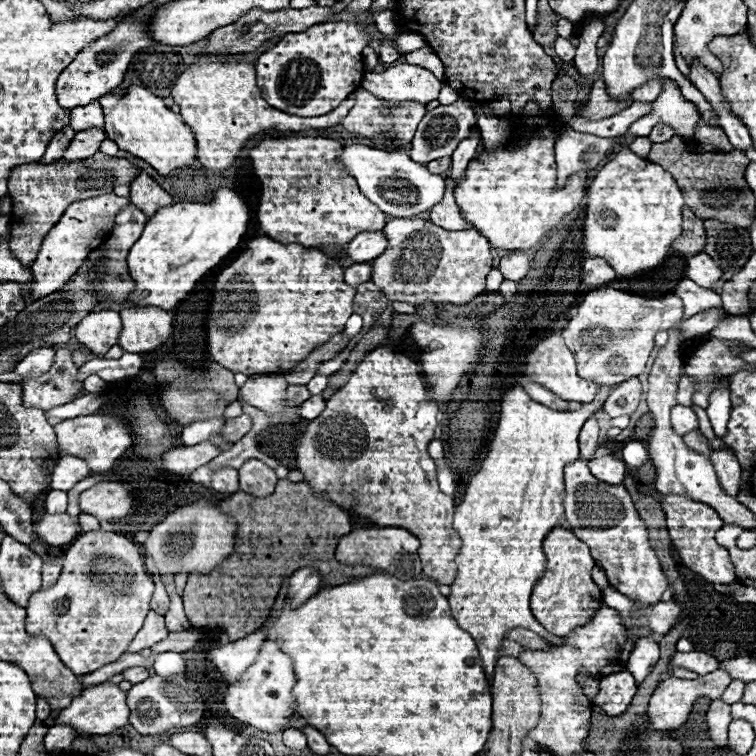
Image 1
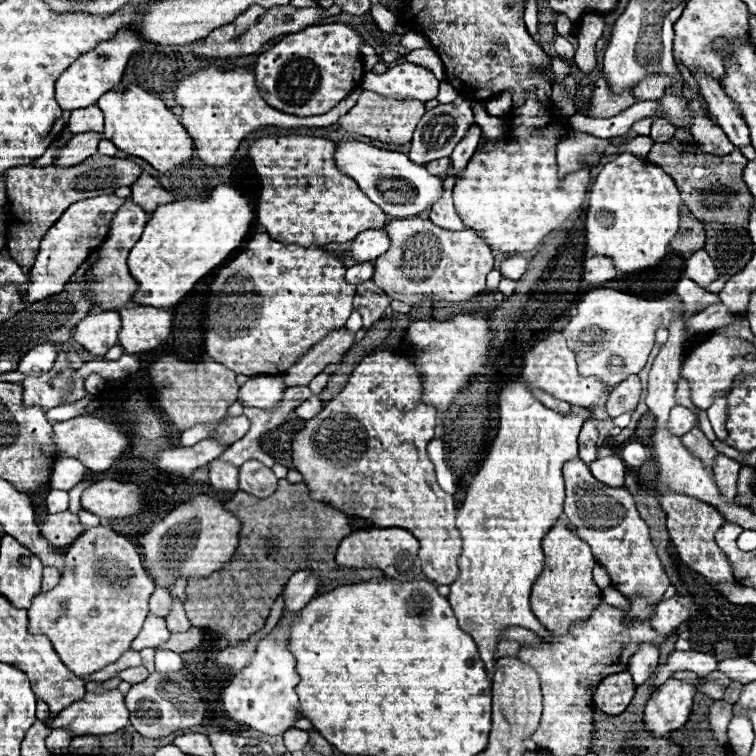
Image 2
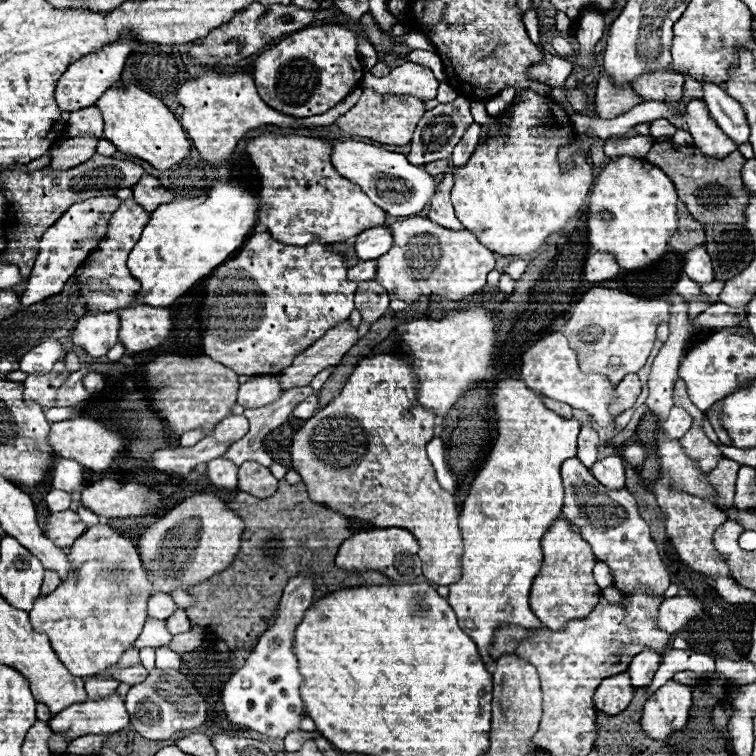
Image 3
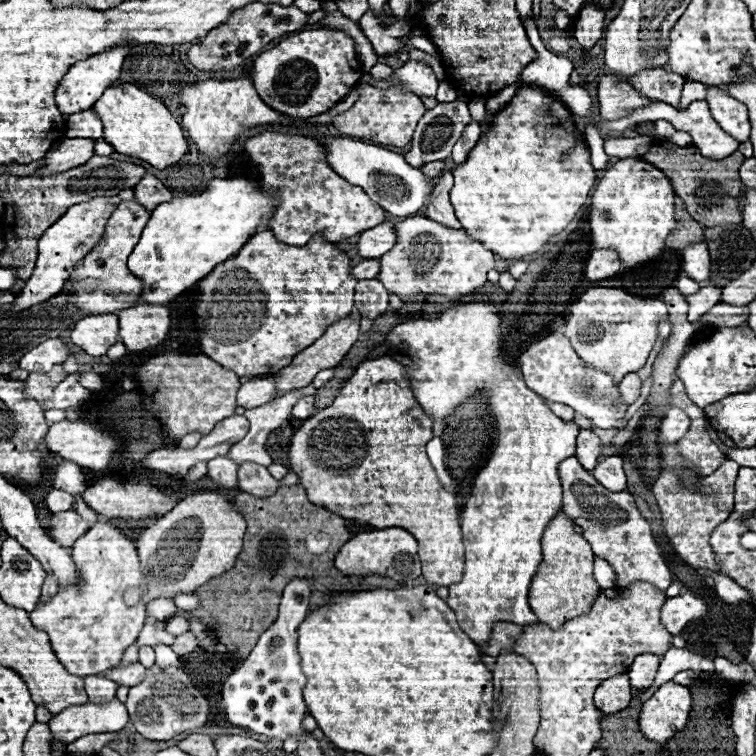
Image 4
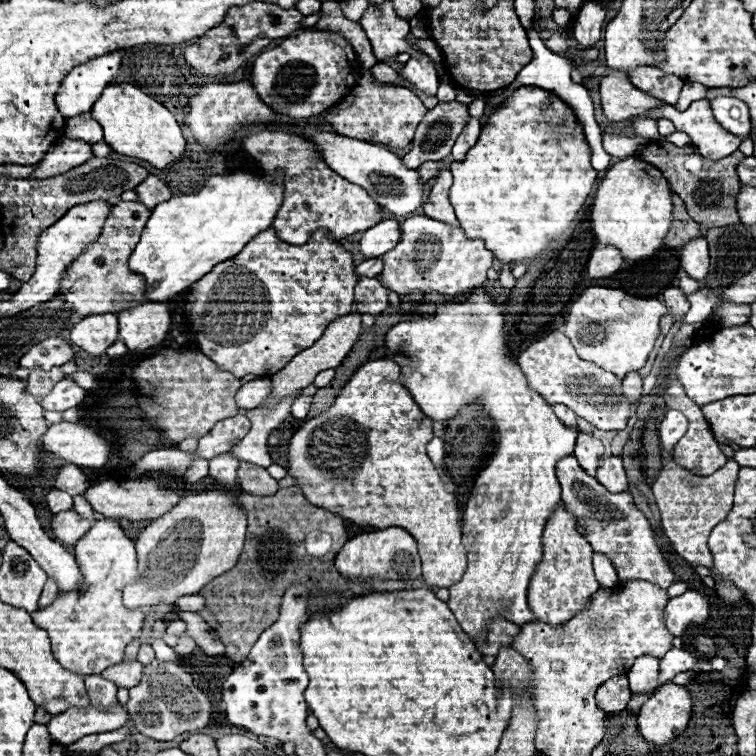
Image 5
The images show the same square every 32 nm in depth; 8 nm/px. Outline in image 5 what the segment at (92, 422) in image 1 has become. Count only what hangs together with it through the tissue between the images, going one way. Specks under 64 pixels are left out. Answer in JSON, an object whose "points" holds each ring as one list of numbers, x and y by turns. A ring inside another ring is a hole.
{"points":[[60,422,46,430,40,438,42,450,82,468,102,468,108,460,112,444,96,434,96,430,72,422]]}

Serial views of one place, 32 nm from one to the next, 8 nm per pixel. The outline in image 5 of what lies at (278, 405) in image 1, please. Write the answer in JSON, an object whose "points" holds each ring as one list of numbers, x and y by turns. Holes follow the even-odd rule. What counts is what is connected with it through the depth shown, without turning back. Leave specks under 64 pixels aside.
{"points":[[262,378,262,380,252,380,252,382,246,382,240,386,238,394,236,394,236,404,238,408,244,408,244,410,252,410,256,406,260,406,268,394,270,394,270,380,268,378]]}

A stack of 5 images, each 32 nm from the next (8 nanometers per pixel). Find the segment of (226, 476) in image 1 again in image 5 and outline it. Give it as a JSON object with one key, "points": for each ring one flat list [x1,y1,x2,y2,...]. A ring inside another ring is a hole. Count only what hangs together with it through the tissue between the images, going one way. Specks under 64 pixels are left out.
{"points":[[220,454,210,460,210,476,222,486,234,486,238,464,240,462,232,454]]}

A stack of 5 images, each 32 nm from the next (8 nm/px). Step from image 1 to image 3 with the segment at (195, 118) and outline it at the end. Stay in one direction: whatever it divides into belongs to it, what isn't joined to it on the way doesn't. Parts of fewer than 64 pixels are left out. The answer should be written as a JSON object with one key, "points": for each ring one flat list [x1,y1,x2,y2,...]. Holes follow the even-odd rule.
{"points":[[206,70,204,76,200,76,196,80,188,80,178,88,178,102,184,106,184,114,180,118,180,124,190,134,200,156,204,160,208,160,210,164,220,164,232,154,234,146,248,130,260,128,264,124,330,126,330,124,334,124,334,120,338,116,346,114,358,102,360,92,362,92,360,88,352,90,352,94,348,94,348,98,344,98,344,102,336,104,326,114,318,114,318,116,310,116,310,118,294,118,294,116,286,116,282,112,276,112,274,108,264,104,256,92,256,86,254,86,254,80,250,74,240,72,234,76,220,76,216,70]]}

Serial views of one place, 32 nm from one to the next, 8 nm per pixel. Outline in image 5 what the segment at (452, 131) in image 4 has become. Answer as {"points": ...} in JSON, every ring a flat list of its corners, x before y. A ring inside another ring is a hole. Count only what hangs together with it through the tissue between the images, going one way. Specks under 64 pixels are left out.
{"points":[[440,102,436,108,428,110,416,130,412,150,402,156,404,166,416,170,422,162,444,160,450,156,450,150,468,120,468,108,458,102]]}

